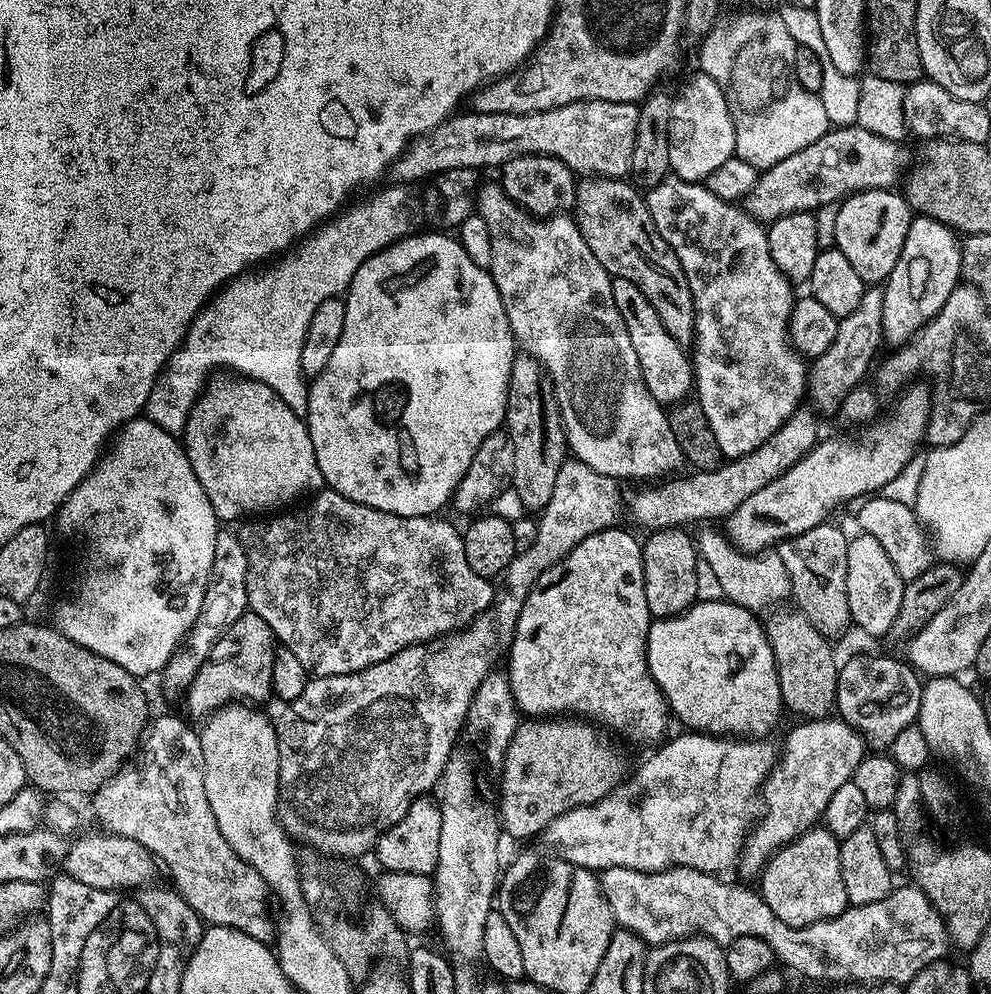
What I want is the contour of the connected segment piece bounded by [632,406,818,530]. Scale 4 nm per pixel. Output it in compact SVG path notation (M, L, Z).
M801 406L769 440L758 446L758 450L740 456L737 460L728 460L718 470L693 471L692 476L685 480L674 480L658 488L644 489L632 500L633 518L647 530L689 526L695 520L723 521L734 510L738 510L738 506L742 506L750 494L774 482L774 478L793 468L805 454L816 447L816 419L818 416L815 411Z

